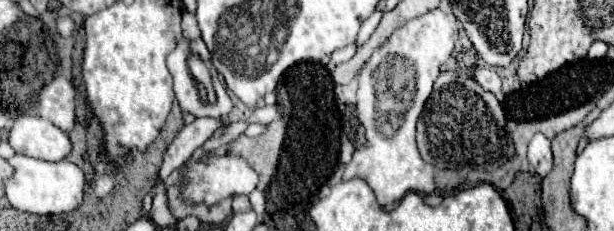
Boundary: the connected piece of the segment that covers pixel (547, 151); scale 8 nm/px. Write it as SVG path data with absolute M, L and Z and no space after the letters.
M534 135L534 139L530 141L528 145L528 161L532 165L532 169L546 177L552 167L554 167L554 155L552 155L552 149L550 149L550 139L544 137L544 135Z

